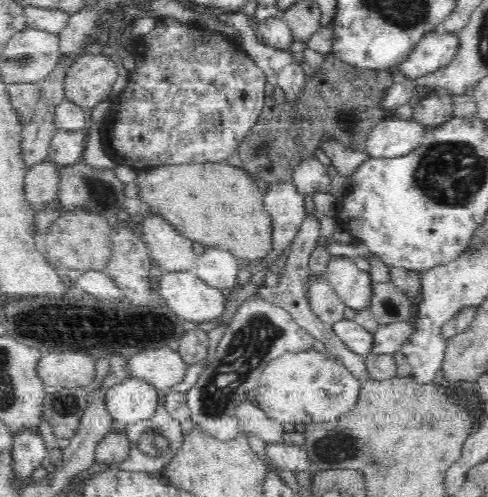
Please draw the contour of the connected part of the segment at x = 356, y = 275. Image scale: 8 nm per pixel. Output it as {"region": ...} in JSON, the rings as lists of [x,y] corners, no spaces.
{"region":[[[332,257],[322,276],[338,292],[346,306],[356,311],[368,307],[374,282],[370,273],[359,269],[353,259]]]}

